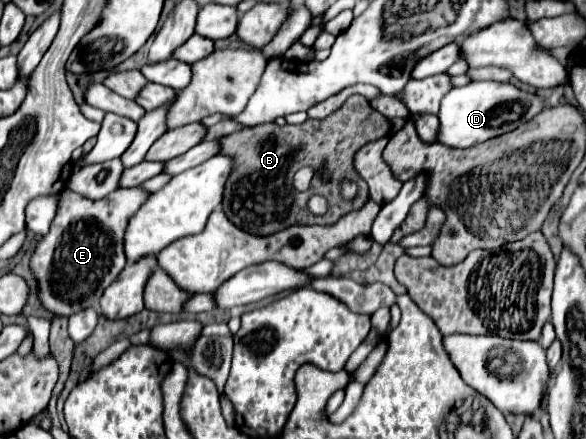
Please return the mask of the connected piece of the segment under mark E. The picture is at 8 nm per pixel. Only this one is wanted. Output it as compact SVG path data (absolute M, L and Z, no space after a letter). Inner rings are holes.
M69 189L61 193L59 211L51 223L51 229L45 237L41 237L33 249L33 255L29 259L31 273L37 281L37 295L41 305L53 313L55 317L71 317L77 311L83 311L87 307L95 307L103 295L103 291L117 279L117 275L125 267L125 253L123 253L123 233L131 219L131 215L145 203L149 195L139 189L115 189L109 197L103 199L87 199L81 197Z

